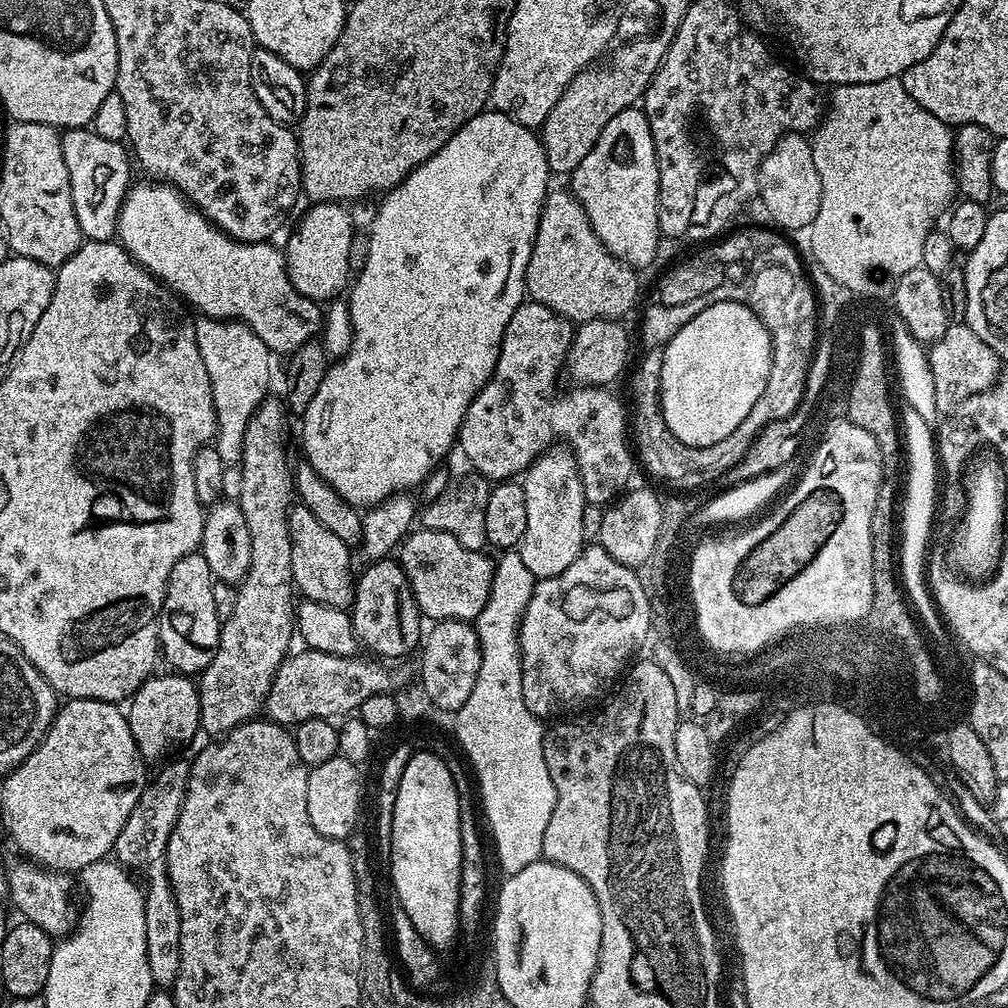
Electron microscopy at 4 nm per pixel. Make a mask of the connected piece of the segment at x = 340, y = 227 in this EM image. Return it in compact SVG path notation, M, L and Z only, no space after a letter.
M338 202L313 203L310 207L284 245L285 264L291 285L300 294L317 302L328 302L347 289L352 276L349 266L350 242L354 239L352 218L347 207Z

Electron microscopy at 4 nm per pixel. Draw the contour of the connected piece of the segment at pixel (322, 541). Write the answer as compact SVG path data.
M301 502L288 511L288 525L292 582L299 595L305 600L313 600L331 608L347 609L354 595L352 556L348 553L351 552L350 546L324 527Z

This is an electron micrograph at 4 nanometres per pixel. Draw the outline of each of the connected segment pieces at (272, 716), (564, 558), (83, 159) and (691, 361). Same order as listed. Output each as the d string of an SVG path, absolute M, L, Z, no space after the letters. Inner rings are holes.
M303 651L297 656L289 655L280 663L280 669L268 691L266 716L276 724L295 726L310 718L332 720L347 712L355 713L362 702L366 702L366 698L383 692L395 693L395 688L404 684L404 676L396 666L388 669L387 663L372 658L360 660L359 655L335 656L325 652Z
M549 447L537 456L522 476L526 494L526 534L518 551L530 573L542 580L562 574L586 547L582 536L582 512L586 501L580 469L575 455L567 447L560 447Z
M88 126L67 129L61 135L60 145L66 158L66 170L70 174L74 214L78 218L81 237L89 240L113 239L120 207L134 180L134 164L129 149L121 142L102 138L102 134L92 131Z
M709 302L705 304L702 314L698 314L698 318L690 318L690 322L686 322L686 326L682 326L682 330L678 330L678 334L674 334L674 338L670 343L664 345L662 351L664 361L662 362L660 382L661 414L665 416L668 430L673 432L674 437L678 438L678 442L685 443L688 447L706 448L713 446L716 442L722 442L722 438L726 438L726 434L733 433L734 429L742 423L742 418L746 418L746 414L749 414L753 409L754 402L758 402L762 390L767 386L772 360L772 339L764 323L745 304L738 302Z

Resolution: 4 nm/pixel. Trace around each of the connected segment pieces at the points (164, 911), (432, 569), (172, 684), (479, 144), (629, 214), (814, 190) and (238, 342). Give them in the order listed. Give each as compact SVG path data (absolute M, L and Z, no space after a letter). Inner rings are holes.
M187 759L176 760L166 765L153 780L151 777L145 783L142 798L138 798L134 810L130 810L130 818L126 818L126 826L122 826L122 834L118 834L114 849L115 859L142 881L146 910L146 958L150 962L153 985L164 990L175 985L178 966L182 962L182 920L178 914L174 890L168 881L166 846L186 798L188 766Z
M420 526L400 541L398 563L406 574L410 590L420 608L421 617L429 621L467 620L474 622L490 598L496 565L487 551L466 550L454 534Z
M170 672L168 676L153 675L133 693L126 710L128 725L146 762L158 760L174 751L200 730L200 693L195 681L184 674ZM192 680L192 681L191 681Z
M485 110L464 123L449 138L446 146L442 146L442 150L438 150L429 160L422 162L422 166L415 168L399 186L381 199L384 201L376 212L372 232L367 233L370 258L366 258L366 266L362 266L346 296L353 340L350 342L349 351L329 367L318 394L314 396L302 417L305 452L303 455L306 461L353 507L367 510L373 504L380 504L397 492L419 489L427 476L445 459L444 455L457 443L466 410L471 406L473 398L483 390L484 383L494 374L504 328L510 326L514 310L518 310L518 306L525 303L524 275L530 262L534 238L538 234L540 211L550 191L548 179L550 173L543 139L533 129L514 122L506 114Z
M633 106L622 110L622 114L614 114L614 118L606 122L606 130L598 134L594 150L571 172L570 180L570 191L586 210L586 218L590 218L590 226L602 246L606 246L614 258L643 270L655 258L662 241L656 151L644 111Z
M801 133L781 136L760 164L757 189L759 199L762 198L769 216L778 224L776 226L779 229L791 232L812 222L821 206L821 183L814 167L809 139Z
M200 318L195 321L198 354L202 354L202 362L206 366L206 374L210 374L210 390L214 398L216 411L216 439L214 446L222 457L225 466L239 465L246 438L246 426L250 418L258 410L260 403L269 395L268 383L272 380L273 353L269 352L266 342L254 334L254 330L241 320L214 320Z

